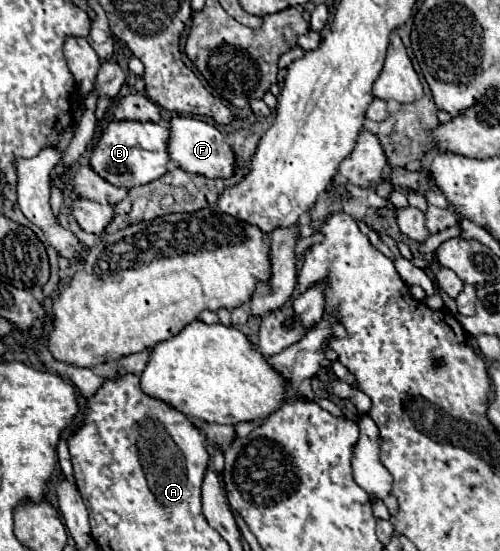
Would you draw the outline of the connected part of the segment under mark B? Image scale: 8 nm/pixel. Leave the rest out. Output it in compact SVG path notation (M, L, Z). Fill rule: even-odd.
M113 120L91 156L91 168L95 168L95 172L99 172L99 176L103 176L105 180L111 180L111 184L119 184L123 188L147 184L167 172L169 162L167 144L169 128L163 124Z

